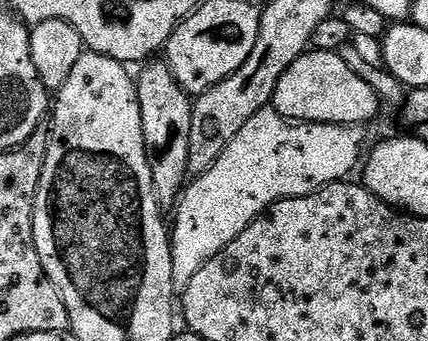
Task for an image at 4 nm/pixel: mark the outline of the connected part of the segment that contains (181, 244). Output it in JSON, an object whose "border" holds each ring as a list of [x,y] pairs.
{"border":[[[273,107],[261,109],[244,127],[240,127],[240,135],[224,147],[224,155],[212,163],[212,167],[202,177],[193,178],[185,186],[184,192],[177,202],[178,218],[172,221],[170,250],[172,251],[172,287],[176,291],[185,291],[188,283],[232,239],[261,217],[270,206],[289,197],[303,197],[315,193],[334,181],[344,181],[351,176],[354,168],[359,168],[358,148],[362,145],[361,128],[352,125],[325,125],[324,123],[295,123],[275,111]]]}

